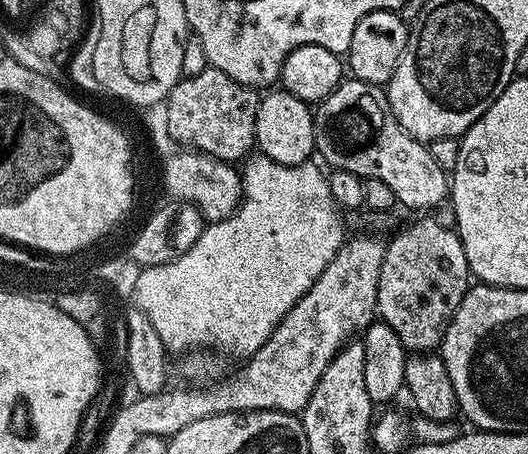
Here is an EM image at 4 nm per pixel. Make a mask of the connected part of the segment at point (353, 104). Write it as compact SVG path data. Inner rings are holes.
M355 78L341 79L340 85L332 89L332 93L319 101L314 108L316 121L315 151L325 165L341 172L349 172L364 180L386 182L390 190L394 190L397 205L405 204L408 208L436 208L447 201L450 196L450 176L434 162L428 144L422 140L414 140L391 115L388 107L388 93L381 85L367 84Z

